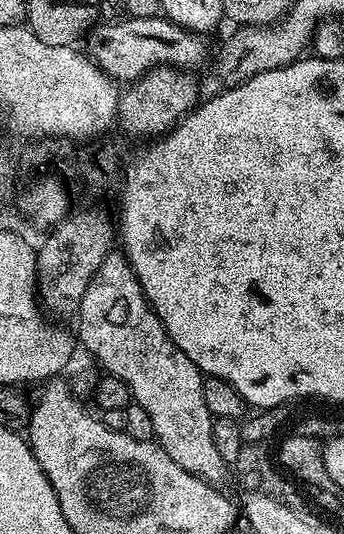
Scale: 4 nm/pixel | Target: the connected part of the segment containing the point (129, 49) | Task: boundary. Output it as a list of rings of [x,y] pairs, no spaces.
[[[120,17],[114,23],[102,22],[88,32],[87,54],[100,71],[106,71],[109,78],[121,85],[134,83],[141,79],[152,67],[175,67],[194,69],[209,55],[205,44],[206,36],[189,31],[164,17],[139,17],[130,19]]]

